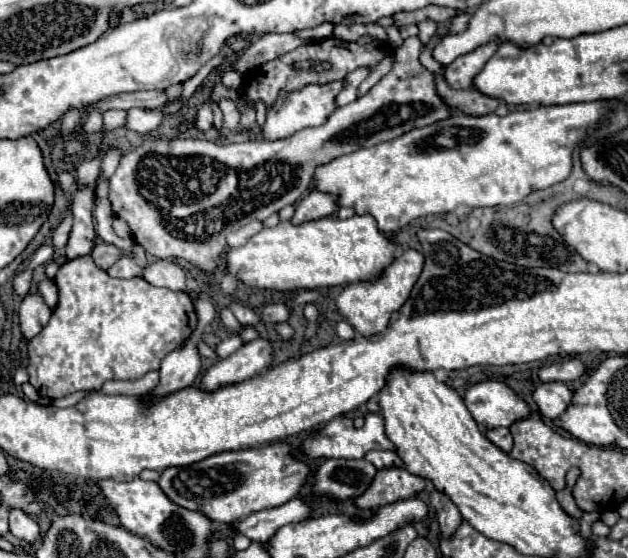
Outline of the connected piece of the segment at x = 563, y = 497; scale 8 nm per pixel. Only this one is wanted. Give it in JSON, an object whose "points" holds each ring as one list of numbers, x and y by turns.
{"points":[[566,485,562,491,558,491,556,497,558,497,562,509,566,509,566,513,570,513,570,515,576,517,576,519,582,517,582,511,580,511,580,507,576,505,576,501,574,501,574,497,572,497,572,487,570,487,570,485]]}

